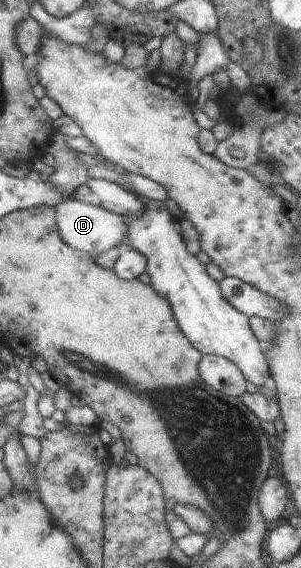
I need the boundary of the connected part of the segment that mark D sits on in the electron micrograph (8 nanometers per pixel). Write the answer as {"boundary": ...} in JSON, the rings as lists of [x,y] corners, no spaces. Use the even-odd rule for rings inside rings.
{"boundary":[[[78,200],[63,201],[55,207],[55,211],[60,235],[68,245],[86,253],[94,253],[95,250],[98,255],[114,247],[119,249],[123,247],[122,241],[126,239],[126,233],[128,233],[128,227],[126,227],[128,219],[125,216],[112,213],[105,207]]]}

